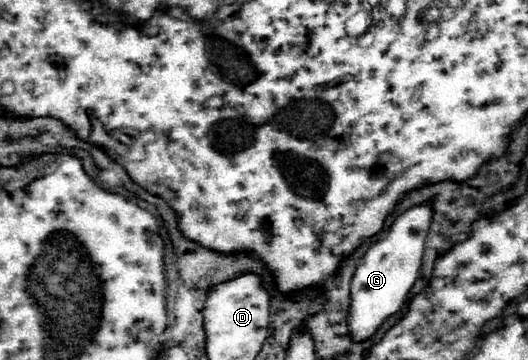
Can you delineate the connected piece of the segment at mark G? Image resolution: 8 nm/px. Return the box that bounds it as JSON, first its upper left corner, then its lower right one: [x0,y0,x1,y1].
[348,205,432,341]

